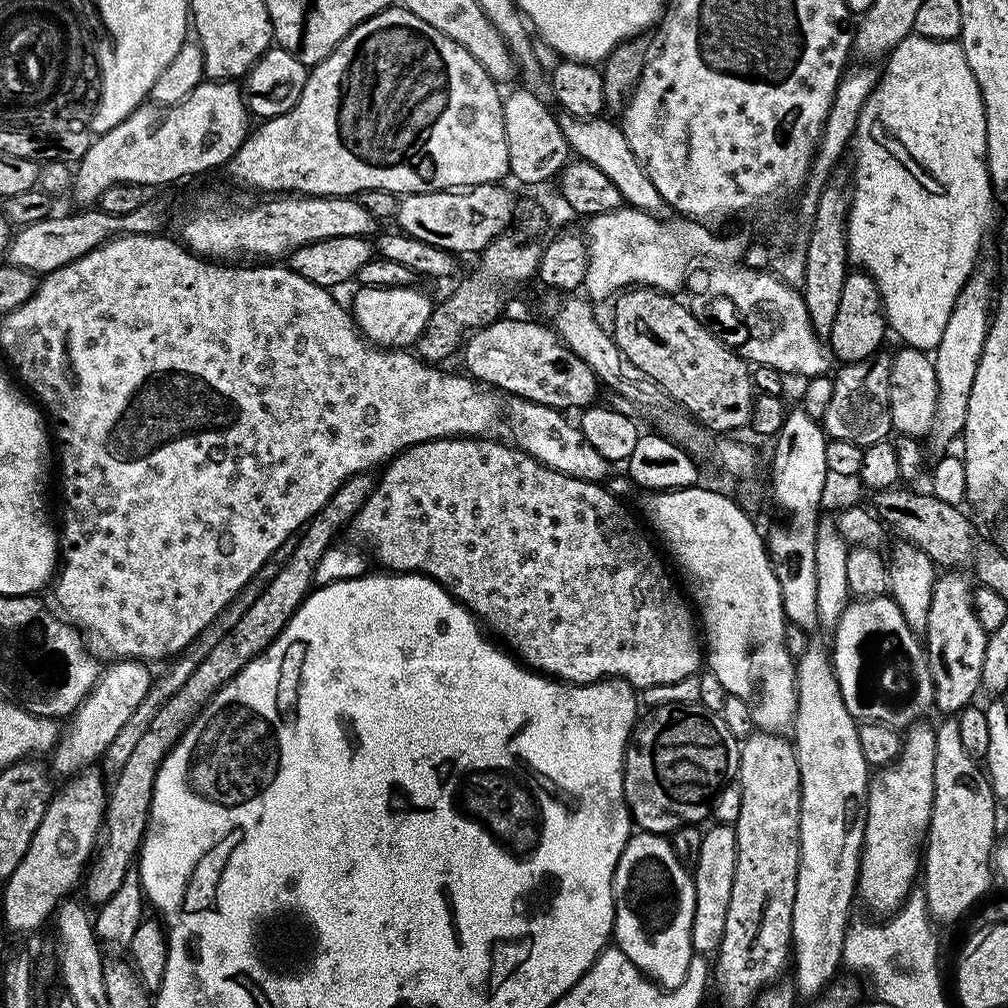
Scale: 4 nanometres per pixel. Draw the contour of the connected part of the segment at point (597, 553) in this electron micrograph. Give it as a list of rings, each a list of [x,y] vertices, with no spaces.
[[[449,436],[442,440],[411,444],[387,461],[382,471],[384,473],[381,476],[379,474],[375,488],[354,519],[357,534],[376,551],[377,562],[384,567],[381,569],[389,573],[423,572],[431,580],[437,580],[456,600],[472,611],[473,616],[489,633],[497,632],[501,636],[499,639],[527,667],[566,684],[594,684],[605,678],[619,678],[627,680],[637,690],[652,690],[663,684],[673,684],[701,671],[702,644],[698,639],[698,624],[689,601],[680,600],[679,590],[672,588],[664,573],[664,564],[659,554],[652,549],[651,542],[636,525],[635,518],[620,505],[621,497],[603,483],[576,480],[573,476],[555,472],[511,443],[495,438],[466,436]]]

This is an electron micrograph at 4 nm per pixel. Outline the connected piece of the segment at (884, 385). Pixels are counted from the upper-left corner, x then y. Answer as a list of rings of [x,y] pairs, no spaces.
[[[887,350],[875,352],[862,362],[843,365],[834,376],[834,395],[822,421],[828,440],[849,440],[862,449],[893,435],[890,414],[890,366],[893,353]]]

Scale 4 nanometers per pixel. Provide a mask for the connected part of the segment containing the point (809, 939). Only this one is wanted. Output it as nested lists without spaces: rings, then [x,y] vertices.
[[[814,638],[807,641],[807,646],[803,653],[796,660],[796,708],[795,718],[792,723],[792,741],[796,749],[796,761],[799,764],[800,776],[800,857],[798,858],[798,886],[794,890],[794,914],[792,915],[792,950],[794,957],[794,968],[796,964],[796,980],[794,987],[801,997],[819,997],[820,993],[837,979],[841,971],[844,958],[844,939],[850,927],[852,916],[852,899],[855,901],[858,896],[858,881],[860,878],[860,853],[864,851],[864,825],[862,817],[866,811],[868,802],[867,789],[870,783],[870,765],[864,758],[862,746],[859,738],[859,723],[853,718],[845,703],[842,702],[841,690],[837,684],[836,673],[832,671],[831,655],[827,643]]]

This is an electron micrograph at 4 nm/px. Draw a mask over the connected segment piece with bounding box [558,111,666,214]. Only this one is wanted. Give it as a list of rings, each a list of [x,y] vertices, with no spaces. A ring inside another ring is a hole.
[[[561,111],[558,116],[560,129],[568,139],[571,151],[577,157],[592,163],[610,178],[614,186],[618,188],[625,205],[638,208],[653,214],[661,213],[665,209],[664,196],[658,194],[654,182],[646,174],[646,170],[634,158],[634,150],[630,150],[630,142],[626,142],[624,129],[619,123],[611,124],[603,118],[576,119],[570,113]],[[577,152],[577,153],[576,153]]]

